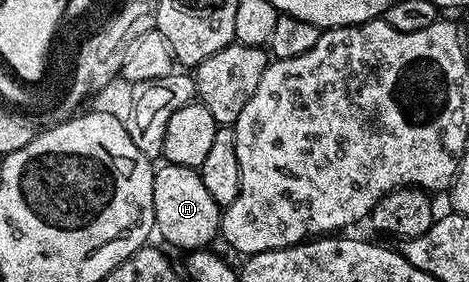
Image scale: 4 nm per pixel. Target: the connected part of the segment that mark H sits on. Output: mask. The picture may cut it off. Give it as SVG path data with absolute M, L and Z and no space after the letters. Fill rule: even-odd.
M161 164L154 172L154 219L156 220L155 232L165 241L165 246L173 245L183 251L195 251L211 246L212 240L217 240L220 232L220 215L222 206L214 203L210 191L206 191L206 183L202 183L199 172L190 167L181 165Z

